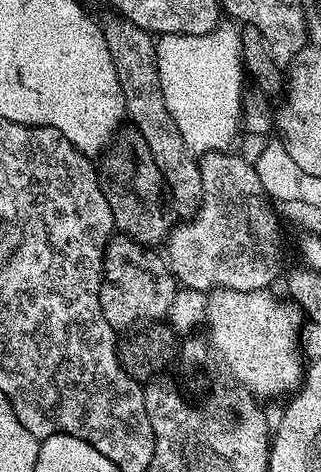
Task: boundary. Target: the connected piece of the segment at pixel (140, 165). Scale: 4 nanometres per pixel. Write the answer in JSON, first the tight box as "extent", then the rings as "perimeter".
{"extent":[99,130,170,246],"perimeter":[[[135,130],[126,132],[115,137],[114,143],[99,161],[100,185],[106,194],[106,202],[110,202],[115,231],[119,235],[129,236],[139,244],[160,246],[167,241],[170,231],[164,179],[158,170],[158,162],[154,162],[154,154],[150,154],[150,146],[144,141],[142,134]]]}

